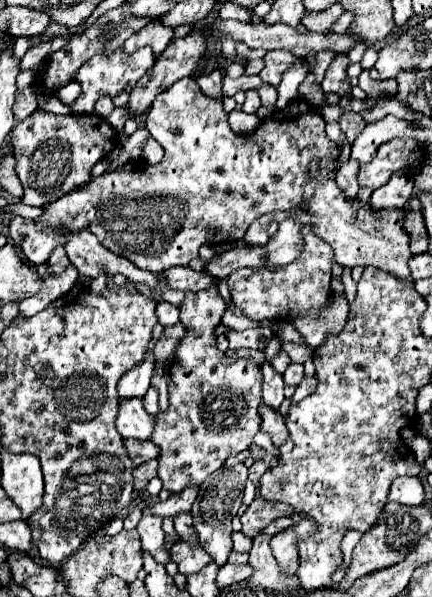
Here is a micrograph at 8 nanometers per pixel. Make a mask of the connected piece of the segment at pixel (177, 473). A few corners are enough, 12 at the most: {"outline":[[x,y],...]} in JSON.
{"outline":[[218,290],[188,328],[156,416],[158,478],[202,484],[260,428],[260,366],[228,358]]}

